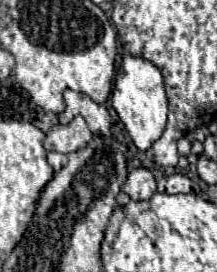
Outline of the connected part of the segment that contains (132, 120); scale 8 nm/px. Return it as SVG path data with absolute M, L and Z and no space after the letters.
M124 54L122 66L116 72L112 104L114 104L120 120L124 122L132 142L136 144L136 148L140 152L146 152L162 136L164 126L166 126L168 100L166 100L166 92L164 92L164 84L162 84L162 74L152 62Z

